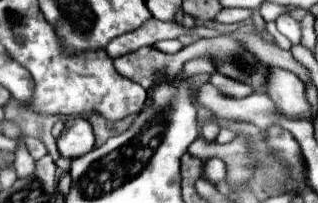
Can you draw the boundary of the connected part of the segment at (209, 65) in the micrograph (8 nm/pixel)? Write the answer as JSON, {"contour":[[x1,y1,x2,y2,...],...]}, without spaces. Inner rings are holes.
{"contour":[[202,57,202,59,192,59,184,65,184,71,180,75,196,75,196,73,216,73,216,63,212,57]]}

